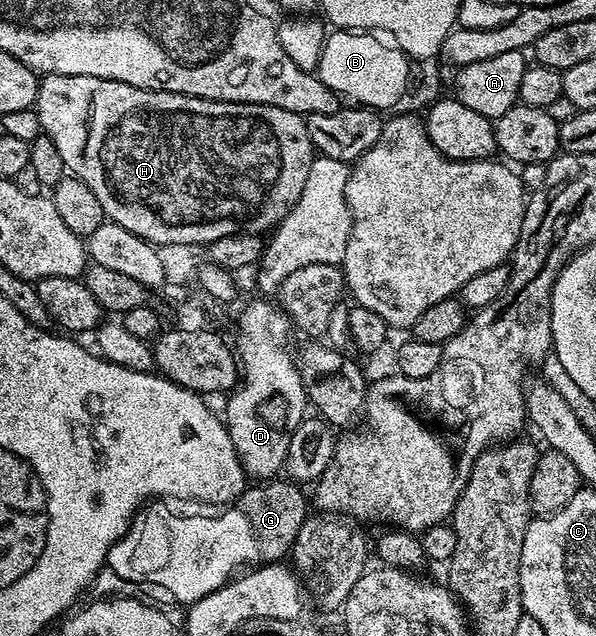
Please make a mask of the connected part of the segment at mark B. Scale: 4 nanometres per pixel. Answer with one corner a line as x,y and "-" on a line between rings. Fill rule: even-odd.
333,30
325,38
316,74
337,96
348,97
365,108
391,110
406,91
412,65
398,47
388,47
374,37
377,36
366,31

